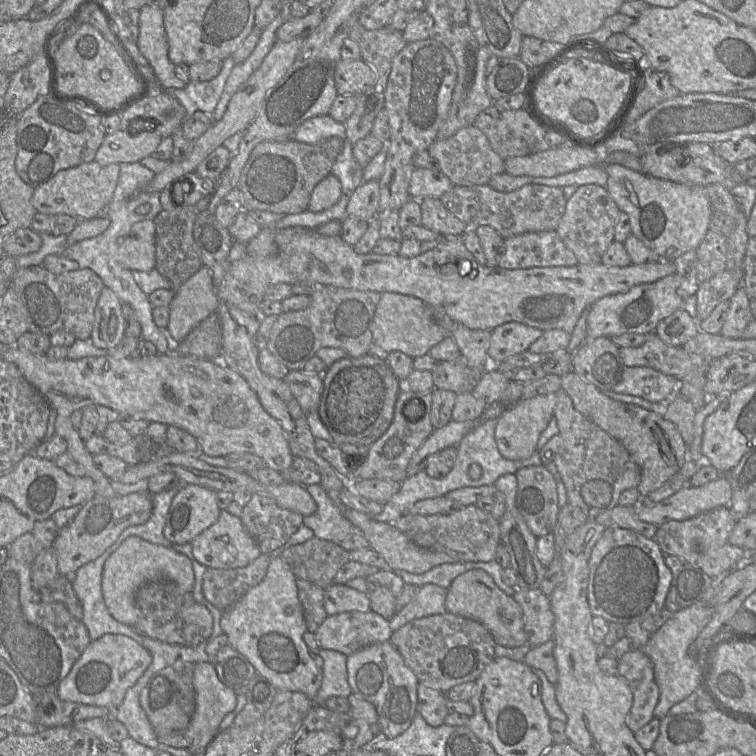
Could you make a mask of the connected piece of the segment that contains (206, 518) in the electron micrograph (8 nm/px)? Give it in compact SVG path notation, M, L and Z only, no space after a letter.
M180 484L168 510L165 537L175 544L191 543L219 518L216 492L199 485Z

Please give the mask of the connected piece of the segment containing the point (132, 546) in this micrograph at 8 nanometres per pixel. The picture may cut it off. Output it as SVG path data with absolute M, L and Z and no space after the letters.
M138 536L126 538L106 559L103 567L101 587L105 605L111 616L120 623L134 627L139 620L135 592L143 583L157 580L173 581L181 590L192 593L195 575L191 561L179 552Z

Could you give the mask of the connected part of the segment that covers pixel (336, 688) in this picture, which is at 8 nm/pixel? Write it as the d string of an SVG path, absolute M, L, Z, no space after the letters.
M319 648L318 654L323 659L323 677L314 704L325 706L325 701L332 696L348 698L352 690L348 683L347 656L322 648Z

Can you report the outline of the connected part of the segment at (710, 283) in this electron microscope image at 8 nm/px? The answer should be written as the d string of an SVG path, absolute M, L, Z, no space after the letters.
M727 269L700 283L695 295L697 322L706 319L718 304L728 302L737 289L738 278Z

